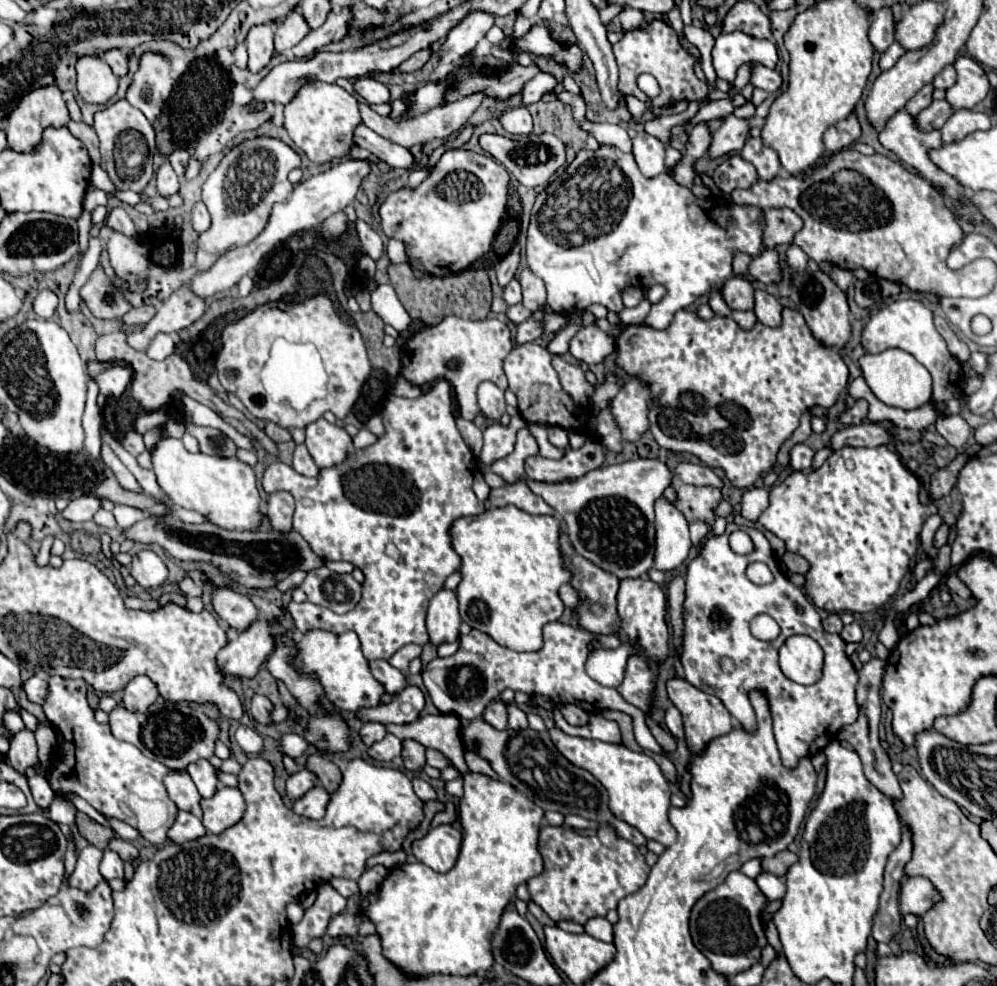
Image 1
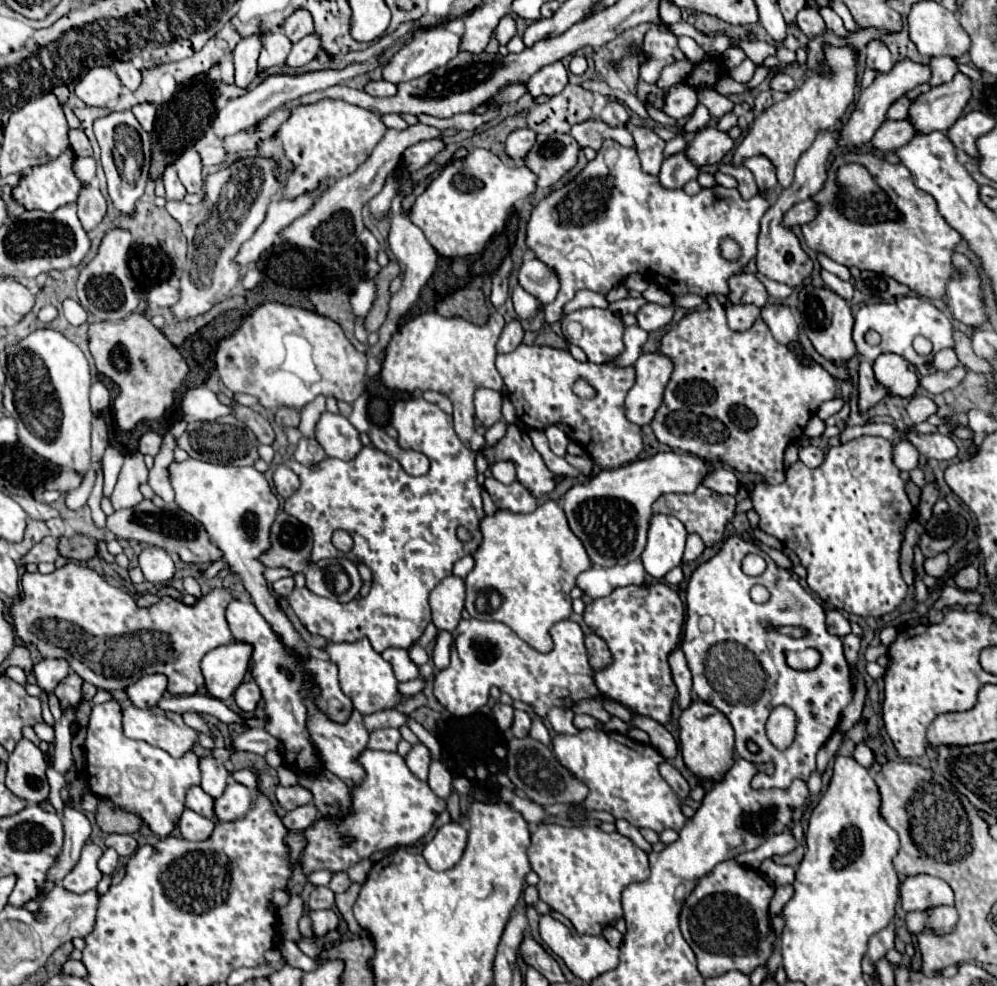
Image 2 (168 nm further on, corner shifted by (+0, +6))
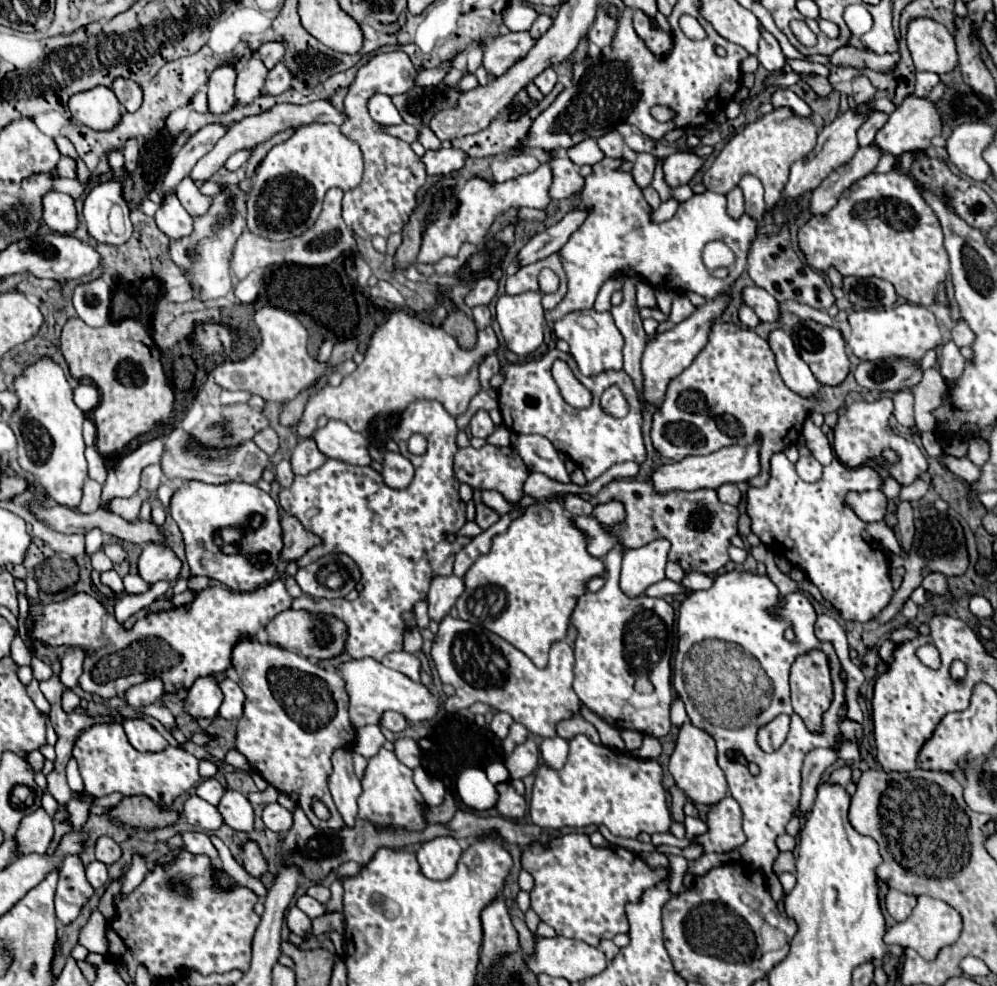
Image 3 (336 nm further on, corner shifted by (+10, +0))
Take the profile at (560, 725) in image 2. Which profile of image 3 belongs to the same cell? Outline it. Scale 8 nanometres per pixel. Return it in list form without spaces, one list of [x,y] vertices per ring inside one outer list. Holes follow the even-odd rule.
[[[560,737],[544,739],[540,743],[540,757],[542,757],[542,763],[546,767],[550,767],[550,769],[562,769],[562,763],[568,757],[568,741],[560,739]],[[558,761],[562,761],[562,763],[558,763]]]

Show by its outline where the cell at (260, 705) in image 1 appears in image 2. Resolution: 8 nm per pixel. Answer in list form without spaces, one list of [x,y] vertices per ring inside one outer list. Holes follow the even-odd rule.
[[[248,681],[248,683],[242,683],[236,693],[234,693],[234,699],[238,703],[238,707],[244,711],[244,713],[252,713],[258,705],[258,701],[262,699],[262,693],[260,693],[260,687],[254,683],[254,681]]]

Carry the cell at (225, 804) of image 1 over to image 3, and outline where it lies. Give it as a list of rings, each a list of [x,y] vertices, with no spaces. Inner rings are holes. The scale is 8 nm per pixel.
[[[228,789],[224,793],[218,809],[224,817],[224,823],[230,825],[232,829],[246,831],[246,833],[250,833],[254,829],[254,811],[252,811],[252,805],[244,793]]]

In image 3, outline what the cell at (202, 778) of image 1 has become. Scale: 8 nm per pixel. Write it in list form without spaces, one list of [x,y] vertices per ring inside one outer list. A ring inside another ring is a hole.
[[[204,779],[196,787],[196,795],[202,797],[204,801],[212,803],[212,805],[218,805],[220,799],[222,799],[222,795],[224,795],[224,787],[218,781],[214,781],[214,779]]]

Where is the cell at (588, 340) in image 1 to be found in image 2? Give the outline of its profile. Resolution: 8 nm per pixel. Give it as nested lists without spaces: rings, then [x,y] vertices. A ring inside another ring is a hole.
[[[582,309],[576,313],[570,313],[566,317],[562,317],[562,329],[564,335],[570,343],[578,345],[590,363],[608,363],[610,359],[614,359],[616,355],[620,355],[624,351],[624,343],[622,343],[622,333],[624,333],[624,325],[620,321],[618,315],[608,313],[606,309]],[[568,323],[580,323],[582,325],[582,337],[580,339],[572,339],[566,333]]]

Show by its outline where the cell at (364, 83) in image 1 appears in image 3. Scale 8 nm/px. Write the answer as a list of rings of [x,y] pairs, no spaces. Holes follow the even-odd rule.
[[[374,95],[368,103],[368,109],[370,109],[370,117],[380,123],[380,125],[400,125],[402,123],[402,117],[398,113],[398,109],[394,107],[392,99],[388,95]]]

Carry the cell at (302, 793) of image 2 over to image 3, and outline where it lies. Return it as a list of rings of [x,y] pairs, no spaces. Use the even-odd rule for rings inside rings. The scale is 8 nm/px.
[[[270,803],[270,805],[264,807],[262,821],[270,831],[282,835],[292,827],[292,813],[288,809],[284,809],[282,805],[278,805],[278,803]]]

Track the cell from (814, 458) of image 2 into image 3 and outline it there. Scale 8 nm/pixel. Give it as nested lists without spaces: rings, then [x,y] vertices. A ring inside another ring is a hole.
[[[800,457],[800,461],[796,463],[796,471],[808,483],[822,479],[822,465],[814,457]]]

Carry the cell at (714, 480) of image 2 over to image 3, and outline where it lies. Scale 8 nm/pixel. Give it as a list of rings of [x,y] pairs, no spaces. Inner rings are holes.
[[[726,483],[722,487],[718,487],[718,497],[724,501],[724,503],[730,503],[730,505],[738,505],[742,501],[742,493],[736,485],[732,483]]]

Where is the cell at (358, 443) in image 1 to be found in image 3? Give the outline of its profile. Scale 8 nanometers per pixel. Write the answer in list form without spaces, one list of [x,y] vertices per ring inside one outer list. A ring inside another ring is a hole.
[[[384,453],[384,465],[382,465],[382,477],[384,483],[392,489],[406,489],[410,481],[414,479],[414,467],[412,463],[402,457],[400,453]]]

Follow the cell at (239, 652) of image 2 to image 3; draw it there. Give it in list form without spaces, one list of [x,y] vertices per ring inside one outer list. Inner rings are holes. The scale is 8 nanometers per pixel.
[[[200,677],[188,691],[184,699],[184,711],[194,719],[212,719],[218,715],[218,707],[222,703],[222,691],[218,691],[218,683],[214,677]]]

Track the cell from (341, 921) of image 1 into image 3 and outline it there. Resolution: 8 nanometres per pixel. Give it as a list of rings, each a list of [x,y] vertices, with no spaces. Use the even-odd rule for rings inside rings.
[[[294,905],[294,907],[290,907],[288,909],[288,915],[286,915],[286,925],[288,925],[288,929],[292,931],[292,933],[296,933],[296,935],[300,935],[300,937],[304,937],[308,931],[310,931],[310,919]]]

